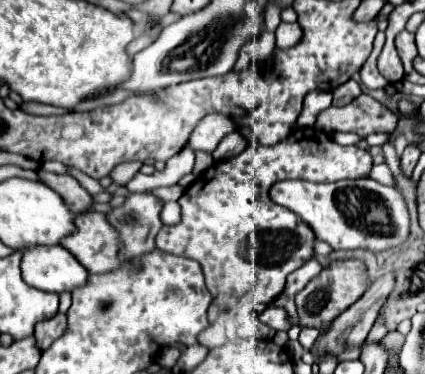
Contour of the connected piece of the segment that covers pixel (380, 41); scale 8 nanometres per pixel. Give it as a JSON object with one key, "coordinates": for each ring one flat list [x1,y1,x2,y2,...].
{"coordinates":[[378,32,378,34,376,34,376,40,374,40,374,50,372,50,372,54,368,56,368,60,364,62,362,70,360,70,360,76,362,76,360,82,362,82,368,90,384,90,384,88,388,86,386,78,384,78,384,76,378,72,378,68,376,68,376,58,378,58,382,46,384,46,384,32]]}

